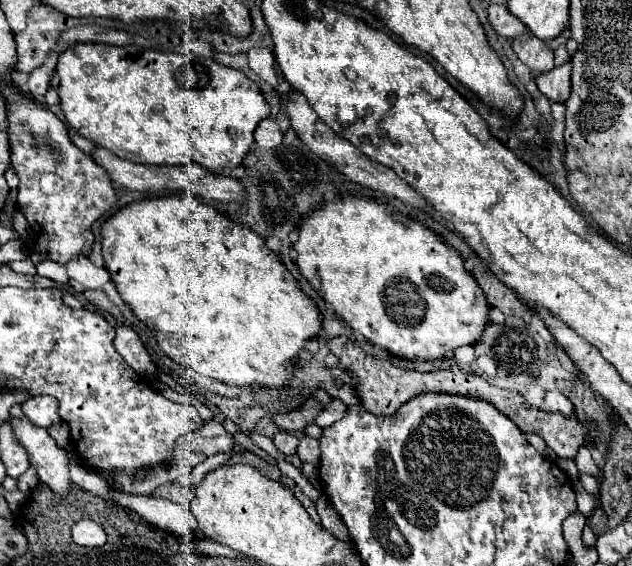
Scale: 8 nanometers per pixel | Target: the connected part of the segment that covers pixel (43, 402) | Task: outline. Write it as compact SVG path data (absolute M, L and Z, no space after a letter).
M32 396L28 402L22 404L24 414L30 418L32 424L48 428L60 422L58 414L58 400L54 396Z

